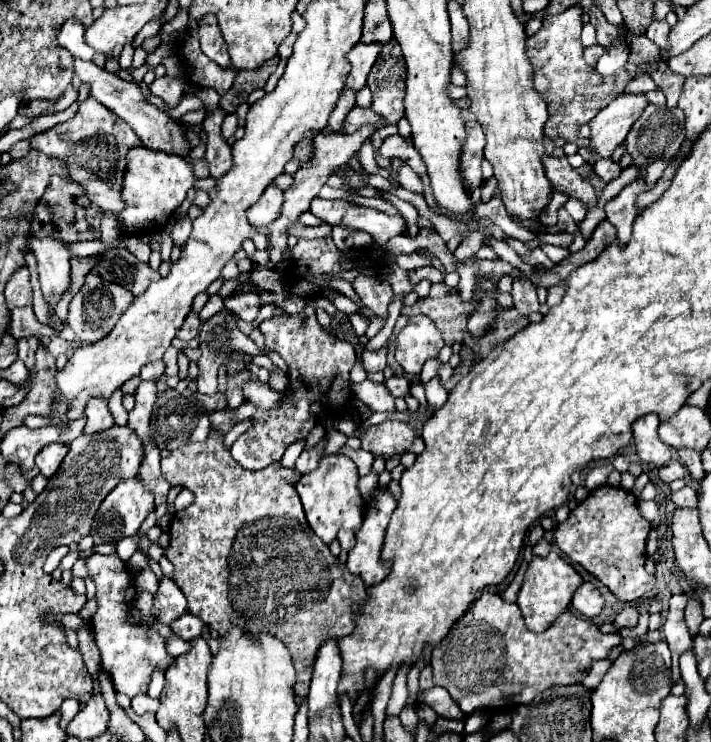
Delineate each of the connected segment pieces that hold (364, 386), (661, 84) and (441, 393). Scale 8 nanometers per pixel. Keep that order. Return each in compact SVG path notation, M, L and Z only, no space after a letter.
M364 380L360 384L352 384L352 396L360 402L364 402L372 412L394 412L394 396L384 384Z
M660 64L658 70L654 74L650 74L652 80L658 84L658 88L664 92L666 96L666 106L668 108L676 108L678 106L678 96L684 84L684 78L674 74L666 64Z
M434 378L434 380L430 380L428 384L424 384L424 388L426 388L426 400L434 406L434 410L442 408L444 402L446 402L446 398L448 398L448 392L446 392L446 388L440 384L440 380Z

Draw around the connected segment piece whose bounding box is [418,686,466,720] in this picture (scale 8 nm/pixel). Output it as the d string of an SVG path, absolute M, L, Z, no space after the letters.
M434 686L430 690L426 690L424 694L418 694L428 706L432 706L438 716L446 718L446 720L464 720L466 716L460 712L460 708L456 708L456 702L448 696L448 692L444 692L444 688Z

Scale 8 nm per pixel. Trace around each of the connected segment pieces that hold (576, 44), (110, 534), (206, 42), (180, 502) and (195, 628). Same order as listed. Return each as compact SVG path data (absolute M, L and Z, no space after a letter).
M570 6L566 12L558 16L546 16L542 20L542 28L528 38L526 52L534 66L534 86L548 104L550 116L544 126L544 134L552 140L564 138L566 142L586 146L588 140L578 138L580 126L588 124L602 108L606 108L608 100L614 100L620 92L624 92L630 78L626 70L618 72L616 76L598 76L598 72L590 68L584 60L580 32L582 6Z
M136 478L126 480L126 482L120 482L120 484L104 498L104 502L100 504L100 508L98 508L98 512L96 512L96 520L92 522L92 532L90 532L90 536L94 538L94 544L106 544L106 542L118 544L122 538L134 536L134 534L138 532L140 524L144 522L144 518L148 516L148 512L150 512L152 508L154 508L154 504L152 504L152 494L146 492Z
M204 16L200 20L198 36L200 36L202 50L204 50L204 54L210 60L218 62L220 66L228 66L230 64L230 58L228 58L228 52L226 52L226 44L224 44L224 38L220 34L220 28L218 28L214 16Z
M183 488L174 500L175 511L186 509L192 502L194 502L194 495L187 488Z
M186 612L186 614L180 616L178 620L174 620L170 628L172 628L172 632L174 632L178 638L182 638L182 640L192 640L192 638L196 638L196 636L202 634L204 622L202 622L200 618L196 618L196 616L192 616L190 612Z

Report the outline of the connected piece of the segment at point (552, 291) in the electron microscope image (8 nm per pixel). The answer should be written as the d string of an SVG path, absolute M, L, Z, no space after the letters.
M560 283L560 284L557 284L556 286L550 287L548 289L547 301L546 301L548 306L551 308L553 306L558 305L564 296L564 292L565 292L564 283Z

